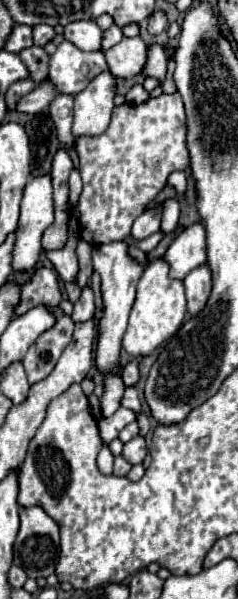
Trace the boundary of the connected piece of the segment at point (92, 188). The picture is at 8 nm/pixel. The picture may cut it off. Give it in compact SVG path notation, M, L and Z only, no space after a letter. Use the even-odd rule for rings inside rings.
M179 92L161 94L159 98L149 98L141 104L121 104L113 108L111 124L101 136L79 138L79 172L83 178L83 192L79 198L81 212L81 238L89 244L109 244L113 240L123 240L131 234L133 220L145 212L147 202L151 202L167 184L167 176L175 170L185 170L189 166L187 152L187 118Z

